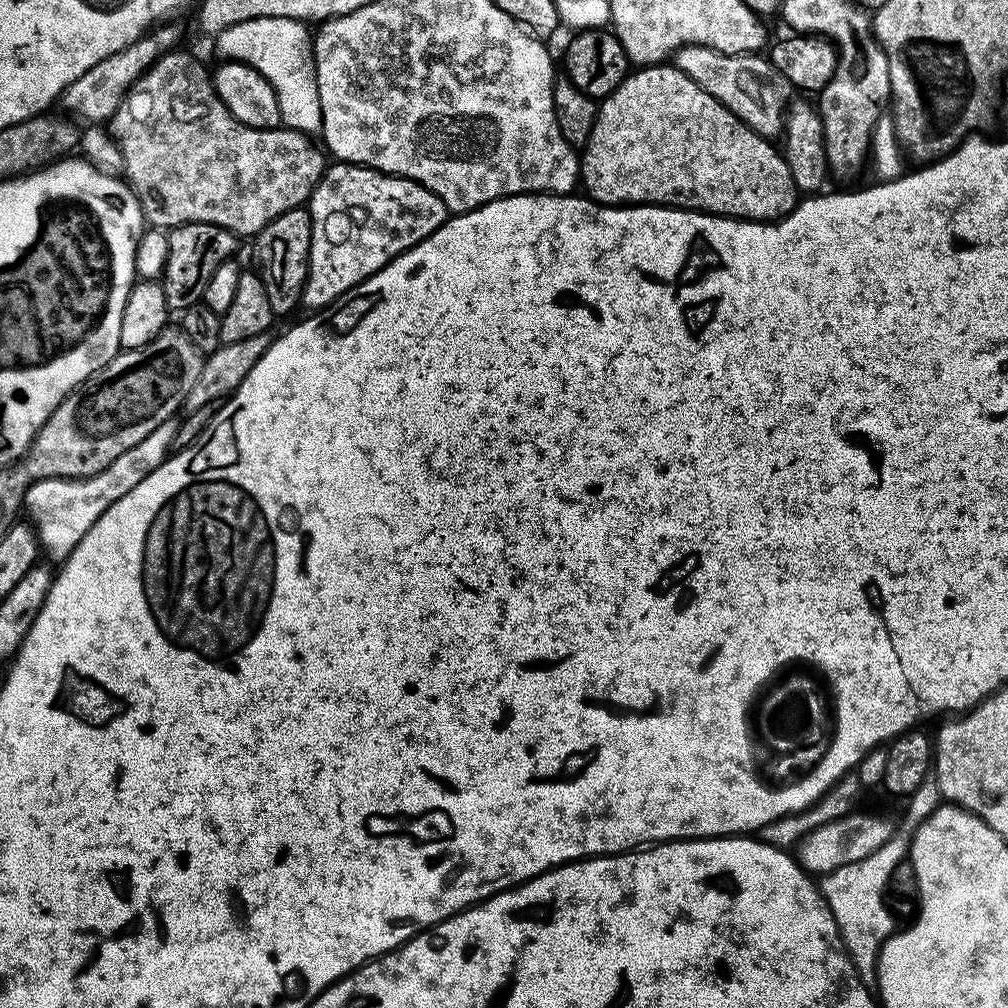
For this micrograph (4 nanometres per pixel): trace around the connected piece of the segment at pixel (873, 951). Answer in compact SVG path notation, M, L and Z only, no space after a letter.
M893 835L892 840L886 842L886 846L881 846L879 850L874 850L870 858L862 858L862 862L850 862L850 866L842 866L829 872L818 884L824 894L824 901L834 914L834 922L838 926L848 957L854 962L860 981L869 986L875 985L876 963L880 951L894 931L892 916L884 905L888 879L894 866L898 866L898 862L902 862L909 852L909 837Z

